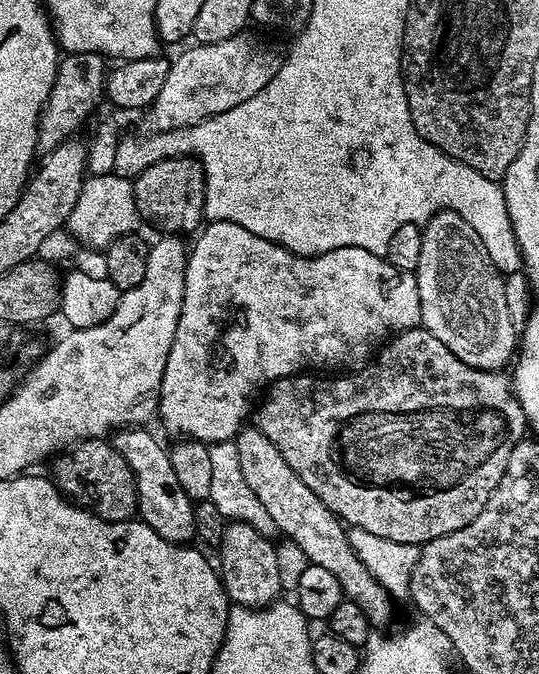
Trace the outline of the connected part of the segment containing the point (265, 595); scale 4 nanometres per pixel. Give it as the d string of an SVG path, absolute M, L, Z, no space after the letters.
M246 522L227 523L218 547L218 571L231 603L239 607L258 608L268 607L277 601L277 595L281 595L283 588L280 584L276 547L269 537L258 533Z

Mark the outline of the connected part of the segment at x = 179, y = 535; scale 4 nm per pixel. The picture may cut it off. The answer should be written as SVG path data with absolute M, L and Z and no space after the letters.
M144 426L119 429L111 437L110 443L124 456L133 471L139 519L148 524L158 538L166 538L166 542L171 544L188 544L196 536L194 502L174 474L169 449L163 448L159 438L148 430Z

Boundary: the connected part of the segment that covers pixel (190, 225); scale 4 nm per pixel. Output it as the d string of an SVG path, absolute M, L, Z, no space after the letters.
M167 156L165 160L146 166L146 170L134 177L132 189L138 210L141 214L153 212L158 219L164 220L165 233L195 233L205 223L204 167L194 156Z

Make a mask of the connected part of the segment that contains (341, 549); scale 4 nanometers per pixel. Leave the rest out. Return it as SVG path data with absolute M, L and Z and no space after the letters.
M241 427L234 441L243 477L255 497L262 502L266 513L274 518L277 533L297 543L309 564L317 564L330 570L330 574L338 578L338 586L342 586L344 599L354 602L354 606L359 606L373 629L387 629L384 627L392 620L394 601L382 586L382 582L378 582L378 578L374 578L374 574L366 570L362 558L354 554L348 538L349 529L344 521L325 506L322 498L318 498L318 494L314 494L314 490L310 490L310 486L306 486L306 482L302 482L302 478L298 478L294 470L290 470L290 462L282 458L278 446L274 446L274 442L270 442L270 438L266 438L266 434L262 434L259 428Z

